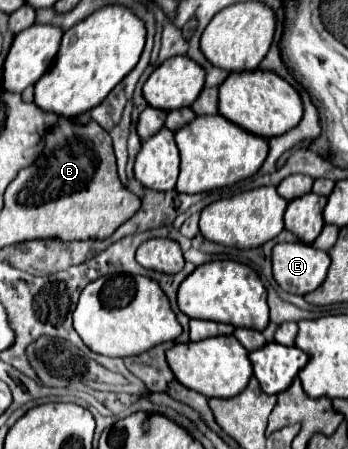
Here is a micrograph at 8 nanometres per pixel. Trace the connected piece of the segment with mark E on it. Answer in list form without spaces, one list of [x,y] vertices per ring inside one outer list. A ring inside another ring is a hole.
[[[282,242],[272,248],[272,276],[274,276],[276,284],[290,294],[304,296],[304,294],[316,290],[324,282],[328,266],[330,266],[328,254],[322,250],[314,250],[310,244]]]

